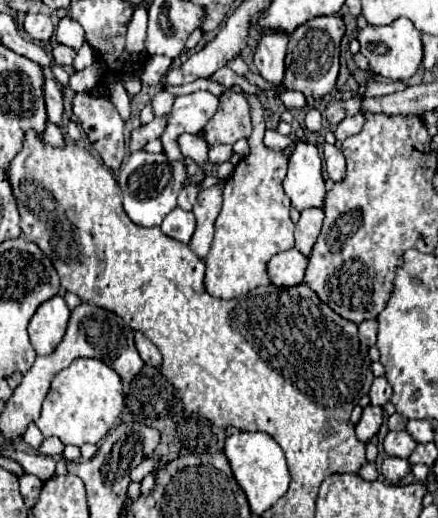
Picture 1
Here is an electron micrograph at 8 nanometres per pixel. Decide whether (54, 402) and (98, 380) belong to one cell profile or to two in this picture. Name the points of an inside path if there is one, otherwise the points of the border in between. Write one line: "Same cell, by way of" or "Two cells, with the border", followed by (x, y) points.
Same cell, by way of (76, 389)

